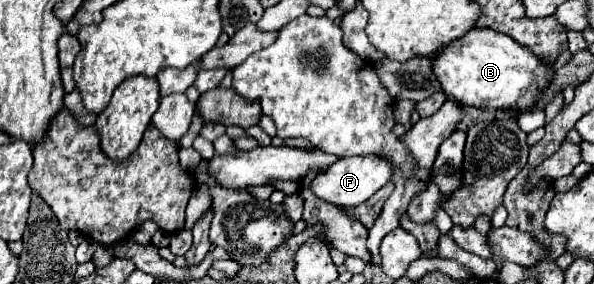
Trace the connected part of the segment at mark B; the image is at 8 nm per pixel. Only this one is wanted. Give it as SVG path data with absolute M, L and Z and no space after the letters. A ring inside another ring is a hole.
M472 27L466 35L448 43L446 51L440 51L432 59L432 71L436 71L436 79L440 79L440 87L448 97L454 97L462 105L480 109L532 107L536 103L536 95L548 87L554 75L550 65L512 41L512 37L478 27Z

